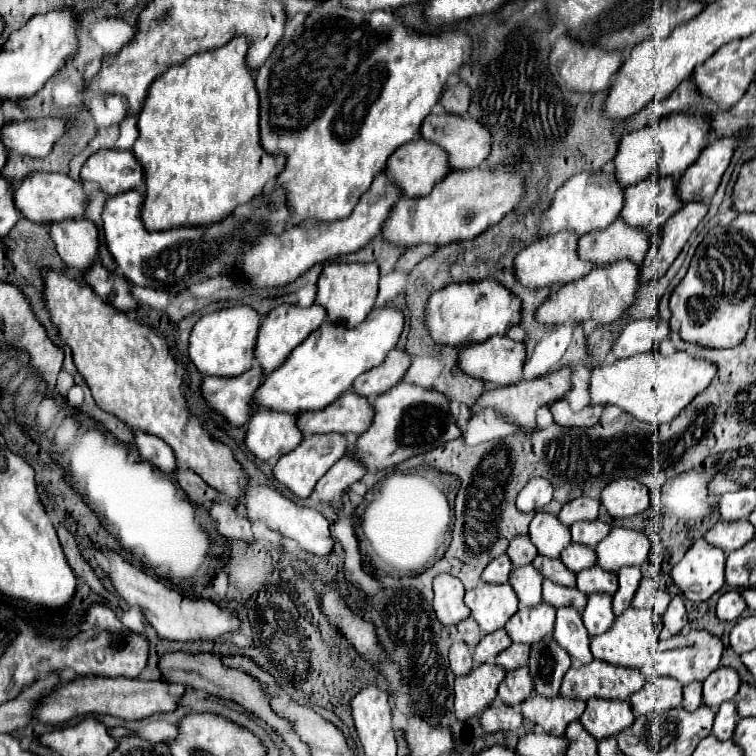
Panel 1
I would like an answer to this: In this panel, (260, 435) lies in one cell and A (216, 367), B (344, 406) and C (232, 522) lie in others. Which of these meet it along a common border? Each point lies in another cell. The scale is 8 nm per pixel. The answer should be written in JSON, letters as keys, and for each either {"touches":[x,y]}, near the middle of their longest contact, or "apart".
{"A":"apart","B":{"touches":[297,427]},"C":"apart"}

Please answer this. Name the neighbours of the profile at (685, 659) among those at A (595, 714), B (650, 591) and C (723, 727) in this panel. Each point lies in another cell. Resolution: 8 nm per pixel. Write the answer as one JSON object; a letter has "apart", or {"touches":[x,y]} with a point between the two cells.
{"A":"apart","B":"apart","C":"apart"}

